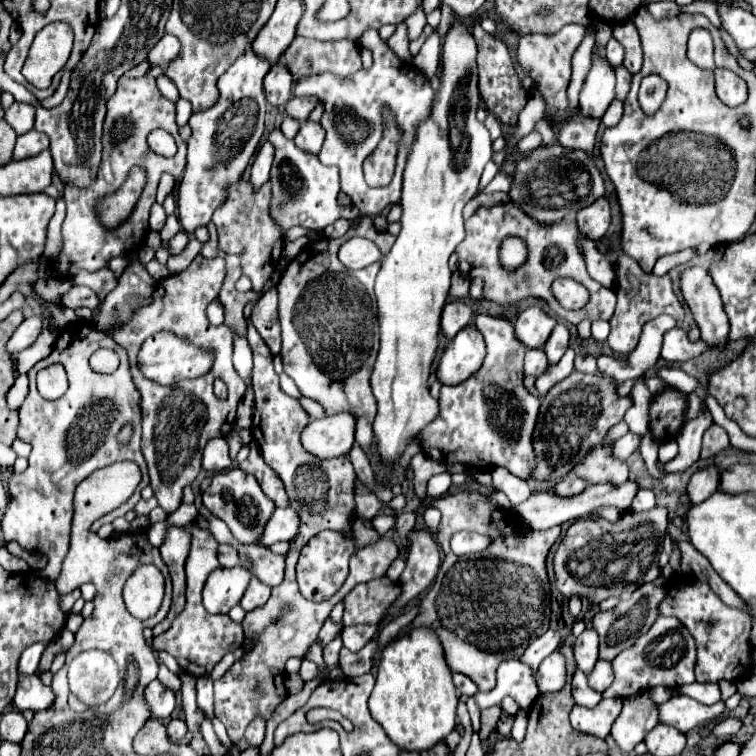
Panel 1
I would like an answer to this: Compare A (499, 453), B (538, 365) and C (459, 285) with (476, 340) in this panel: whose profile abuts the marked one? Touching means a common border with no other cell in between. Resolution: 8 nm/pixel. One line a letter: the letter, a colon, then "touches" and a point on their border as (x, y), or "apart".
A: touches (479, 365)
B: apart
C: apart

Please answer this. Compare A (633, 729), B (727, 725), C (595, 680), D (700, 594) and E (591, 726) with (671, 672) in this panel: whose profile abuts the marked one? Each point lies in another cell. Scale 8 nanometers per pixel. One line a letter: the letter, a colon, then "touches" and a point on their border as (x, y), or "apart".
A: touches (635, 694)
B: apart
C: touches (613, 677)
D: touches (692, 637)
E: touches (612, 697)

